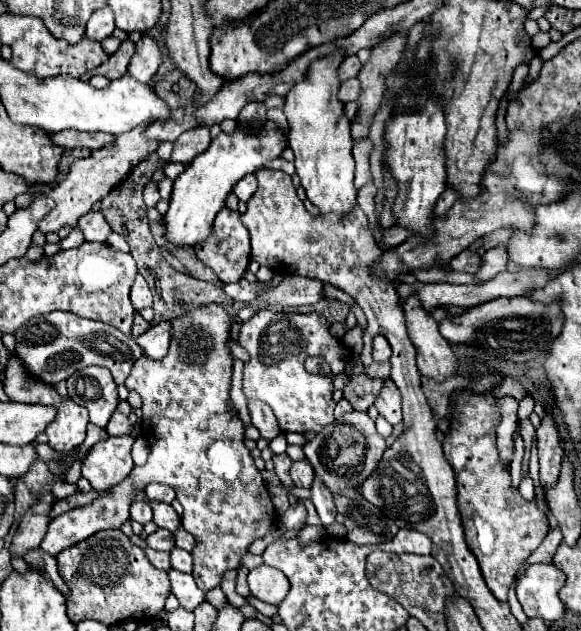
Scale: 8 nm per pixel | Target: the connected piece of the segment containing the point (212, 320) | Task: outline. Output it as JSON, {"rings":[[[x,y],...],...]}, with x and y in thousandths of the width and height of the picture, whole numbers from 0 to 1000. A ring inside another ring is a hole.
{"rings":[[[358,482],[337,488],[334,494],[296,507],[296,542],[282,571],[258,571],[244,564],[227,580],[224,596],[217,599],[217,615],[234,618],[244,632],[244,694],[258,707],[258,723],[248,739],[231,739],[224,754],[182,777],[179,786],[165,789],[158,799],[124,805],[103,818],[96,818],[83,843],[69,862],[69,868],[90,881],[103,872],[134,862],[162,843],[207,837],[224,824],[224,799],[238,777],[251,773],[258,764],[279,764],[303,773],[303,792],[313,799],[313,834],[337,853],[337,868],[330,872],[334,884],[334,919],[341,932],[365,935],[379,929],[382,910],[392,903],[406,903],[417,894],[417,881],[427,875],[427,865],[454,853],[475,824],[475,805],[465,792],[461,773],[454,770],[448,745],[437,739],[430,713],[420,707],[420,672],[406,656],[396,656],[396,599],[399,599],[399,564],[392,555],[396,532],[396,504],[389,491],[375,482]]]}

